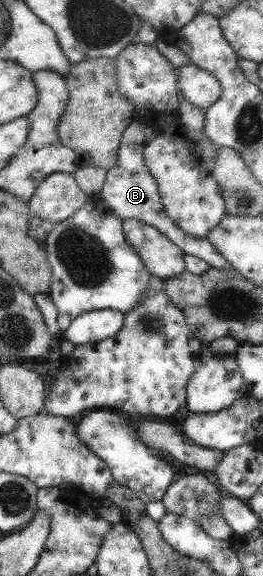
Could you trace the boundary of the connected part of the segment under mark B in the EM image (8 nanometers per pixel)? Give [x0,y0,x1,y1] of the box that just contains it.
[100,144,234,270]

